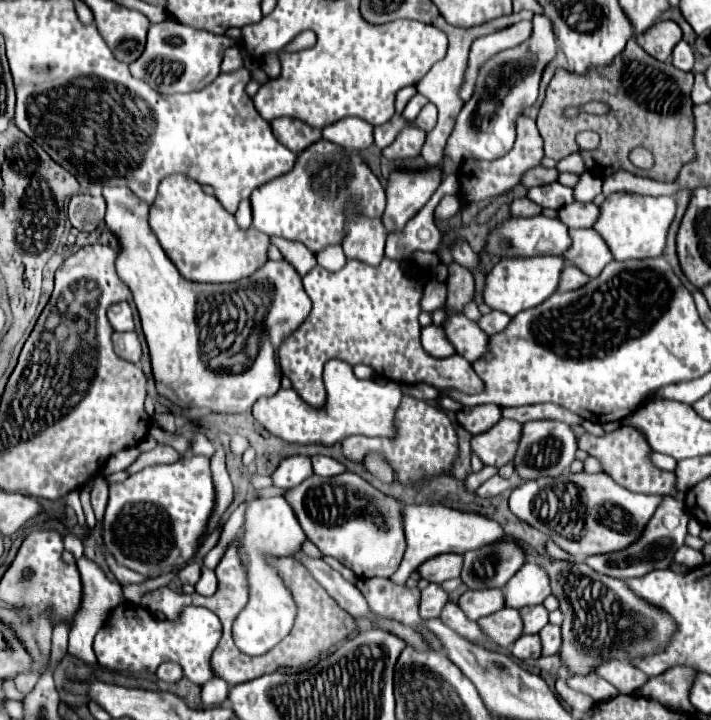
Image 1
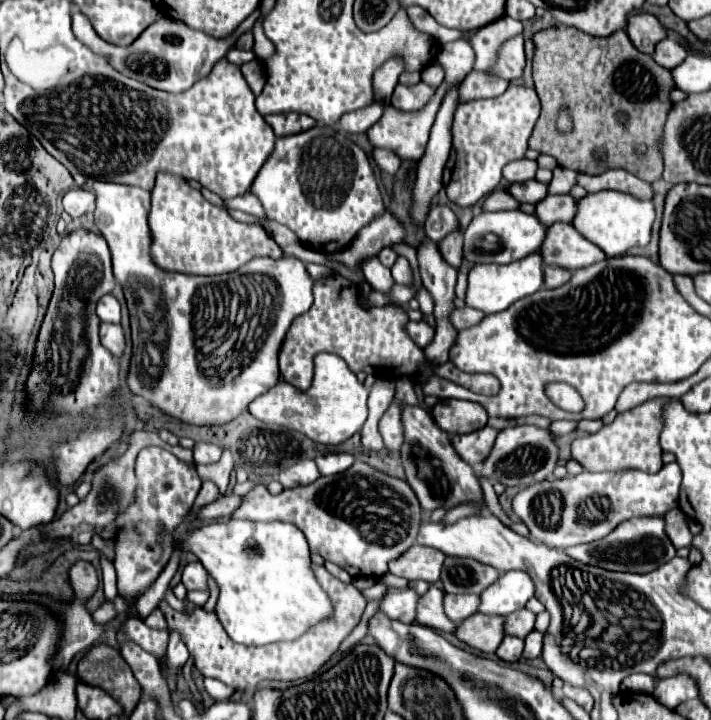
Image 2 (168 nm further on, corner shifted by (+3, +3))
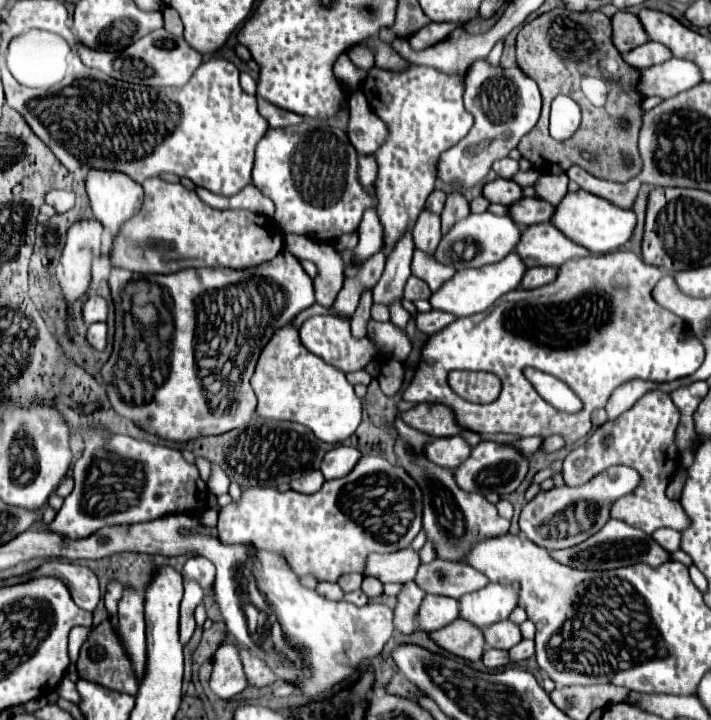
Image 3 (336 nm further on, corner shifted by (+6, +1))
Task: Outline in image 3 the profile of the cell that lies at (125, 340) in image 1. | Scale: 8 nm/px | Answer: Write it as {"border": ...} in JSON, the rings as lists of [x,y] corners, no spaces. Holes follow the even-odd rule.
{"border":[[[93,323],[87,329],[87,341],[93,349],[103,351],[105,343],[107,343],[107,325],[105,323]]]}

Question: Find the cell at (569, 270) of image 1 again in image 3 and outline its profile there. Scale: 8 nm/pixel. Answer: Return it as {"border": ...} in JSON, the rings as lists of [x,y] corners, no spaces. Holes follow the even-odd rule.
{"border":[[[531,267],[525,271],[525,281],[521,281],[521,289],[537,289],[547,285],[557,277],[557,269],[553,267]]]}

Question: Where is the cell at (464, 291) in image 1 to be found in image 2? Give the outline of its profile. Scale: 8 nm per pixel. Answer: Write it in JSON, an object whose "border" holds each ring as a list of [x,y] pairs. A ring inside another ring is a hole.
{"border":[[[460,231],[442,239],[442,243],[438,243],[438,249],[440,249],[444,261],[448,261],[454,269],[460,269],[460,265],[462,265],[462,233]]]}

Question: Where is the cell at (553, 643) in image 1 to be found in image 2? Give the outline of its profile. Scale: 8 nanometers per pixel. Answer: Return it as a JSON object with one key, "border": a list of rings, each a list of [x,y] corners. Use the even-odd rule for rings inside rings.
{"border":[[[532,631],[528,637],[526,637],[526,647],[524,647],[524,657],[526,659],[534,659],[534,657],[540,657],[542,655],[542,647],[544,647],[544,633],[542,631]]]}

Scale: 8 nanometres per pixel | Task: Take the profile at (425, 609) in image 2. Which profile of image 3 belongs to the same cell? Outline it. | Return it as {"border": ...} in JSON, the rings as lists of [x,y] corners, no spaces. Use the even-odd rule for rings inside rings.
{"border":[[[409,581],[409,583],[403,583],[401,591],[397,593],[397,603],[395,603],[395,609],[393,609],[393,621],[395,621],[395,631],[399,633],[413,633],[417,629],[417,623],[415,623],[415,613],[423,601],[425,593],[421,593],[421,589]]]}

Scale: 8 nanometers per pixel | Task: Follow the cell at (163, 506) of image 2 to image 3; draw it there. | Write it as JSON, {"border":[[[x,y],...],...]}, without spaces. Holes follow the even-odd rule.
{"border":[[[125,589],[125,595],[119,603],[119,633],[127,643],[127,653],[141,683],[141,673],[145,673],[145,621],[141,593]]]}

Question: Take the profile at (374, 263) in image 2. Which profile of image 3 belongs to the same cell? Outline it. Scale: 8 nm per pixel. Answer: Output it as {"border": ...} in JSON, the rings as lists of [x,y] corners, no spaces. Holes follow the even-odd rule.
{"border":[[[397,301],[397,303],[389,305],[389,311],[391,311],[391,321],[393,321],[393,325],[397,325],[399,329],[405,329],[405,325],[407,325],[407,321],[409,321],[411,315],[401,307],[401,303]]]}

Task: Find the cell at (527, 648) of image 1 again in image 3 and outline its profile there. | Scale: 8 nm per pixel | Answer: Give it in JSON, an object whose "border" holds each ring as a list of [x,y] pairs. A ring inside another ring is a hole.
{"border":[[[487,649],[481,657],[483,665],[489,667],[489,669],[499,669],[499,667],[505,667],[509,665],[509,653],[507,651],[501,651],[501,649]]]}

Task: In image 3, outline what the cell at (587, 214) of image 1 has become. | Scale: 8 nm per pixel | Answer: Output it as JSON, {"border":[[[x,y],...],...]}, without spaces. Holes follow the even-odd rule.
{"border":[[[521,197],[517,205],[509,205],[509,217],[513,217],[513,221],[517,221],[521,227],[545,223],[551,219],[553,211],[555,207],[551,203],[537,197]]]}

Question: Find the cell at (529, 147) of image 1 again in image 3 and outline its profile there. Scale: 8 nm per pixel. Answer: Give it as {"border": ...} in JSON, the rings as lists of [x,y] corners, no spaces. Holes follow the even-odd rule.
{"border":[[[479,59],[471,63],[465,73],[463,103],[475,117],[475,123],[471,131],[439,159],[439,177],[459,189],[481,183],[493,161],[507,157],[509,151],[517,147],[521,137],[537,125],[541,113],[541,93],[537,83],[519,67],[505,69],[501,65],[491,65],[487,59]]]}

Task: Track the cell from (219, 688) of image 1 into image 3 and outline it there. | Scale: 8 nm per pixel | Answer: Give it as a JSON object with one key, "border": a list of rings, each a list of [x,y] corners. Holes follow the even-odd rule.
{"border":[[[225,635],[213,655],[211,689],[221,699],[231,699],[249,685],[245,681],[245,671],[241,669],[241,657],[237,657],[237,647],[229,645],[229,641],[231,637]]]}

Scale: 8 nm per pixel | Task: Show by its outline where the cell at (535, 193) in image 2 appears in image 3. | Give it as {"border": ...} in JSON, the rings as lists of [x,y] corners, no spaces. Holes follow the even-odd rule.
{"border":[[[495,179],[495,181],[489,181],[483,185],[481,189],[481,195],[489,201],[489,203],[501,203],[501,205],[511,205],[515,203],[517,199],[523,197],[521,193],[521,187],[513,181],[505,181],[505,179]]]}

